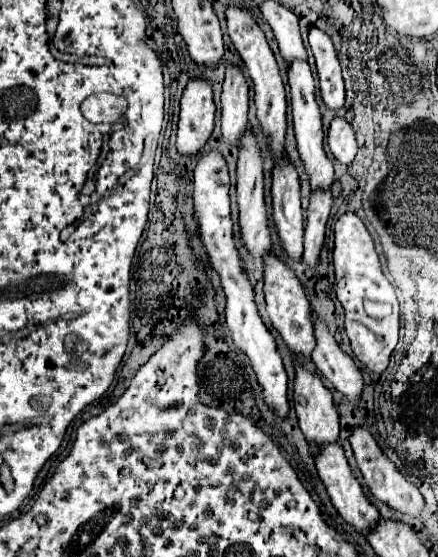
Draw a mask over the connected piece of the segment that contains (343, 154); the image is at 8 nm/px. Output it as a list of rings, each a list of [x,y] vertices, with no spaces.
[[[334,117],[328,129],[328,145],[332,155],[344,163],[350,165],[358,153],[358,145],[356,145],[356,135],[354,129],[350,127],[350,123],[344,117]]]

